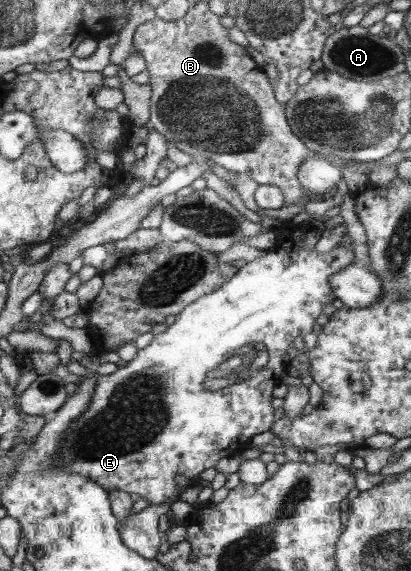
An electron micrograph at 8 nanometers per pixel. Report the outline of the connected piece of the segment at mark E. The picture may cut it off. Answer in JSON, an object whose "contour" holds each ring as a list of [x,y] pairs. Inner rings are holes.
{"contour":[[[291,221],[282,222],[282,225],[274,229],[277,234],[277,241],[275,245],[269,249],[265,249],[265,255],[258,259],[247,262],[246,265],[239,268],[239,271],[221,288],[216,289],[214,292],[208,293],[206,296],[200,297],[193,304],[187,305],[182,309],[181,315],[173,325],[168,325],[167,330],[162,333],[155,334],[151,344],[147,345],[143,349],[137,350],[137,355],[133,360],[128,363],[119,364],[119,369],[111,375],[98,375],[98,383],[95,388],[94,396],[91,397],[91,403],[89,409],[77,417],[71,426],[66,430],[63,435],[63,441],[59,451],[55,451],[54,457],[51,457],[51,462],[55,464],[57,470],[63,470],[71,474],[81,474],[85,477],[90,477],[95,483],[102,485],[106,490],[117,488],[118,490],[126,491],[127,493],[137,493],[139,497],[147,499],[151,504],[159,504],[171,500],[171,497],[175,495],[175,473],[183,474],[188,478],[195,478],[195,475],[199,475],[201,471],[205,469],[211,469],[216,467],[216,464],[222,457],[229,457],[227,449],[233,449],[237,447],[237,443],[249,443],[249,439],[257,433],[263,433],[263,431],[269,431],[272,428],[273,421],[275,421],[275,408],[271,404],[273,397],[273,388],[276,385],[281,384],[281,374],[285,365],[283,365],[283,353],[287,351],[287,347],[293,343],[293,339],[297,335],[303,335],[303,333],[309,333],[315,325],[315,319],[323,313],[323,305],[329,305],[331,307],[333,300],[335,299],[334,289],[331,276],[335,275],[335,272],[339,272],[341,268],[347,267],[347,264],[354,263],[356,261],[353,253],[352,241],[349,240],[348,244],[344,244],[343,247],[334,247],[327,253],[318,253],[315,249],[310,251],[306,248],[305,238],[306,233],[309,231],[309,224],[295,225]],[[249,343],[263,343],[267,347],[267,353],[269,356],[269,363],[262,370],[249,376],[248,378],[237,379],[235,382],[219,391],[205,390],[203,381],[207,379],[208,373],[217,372],[219,365],[224,361],[227,361],[229,357],[237,355],[237,349],[247,345]]]}

